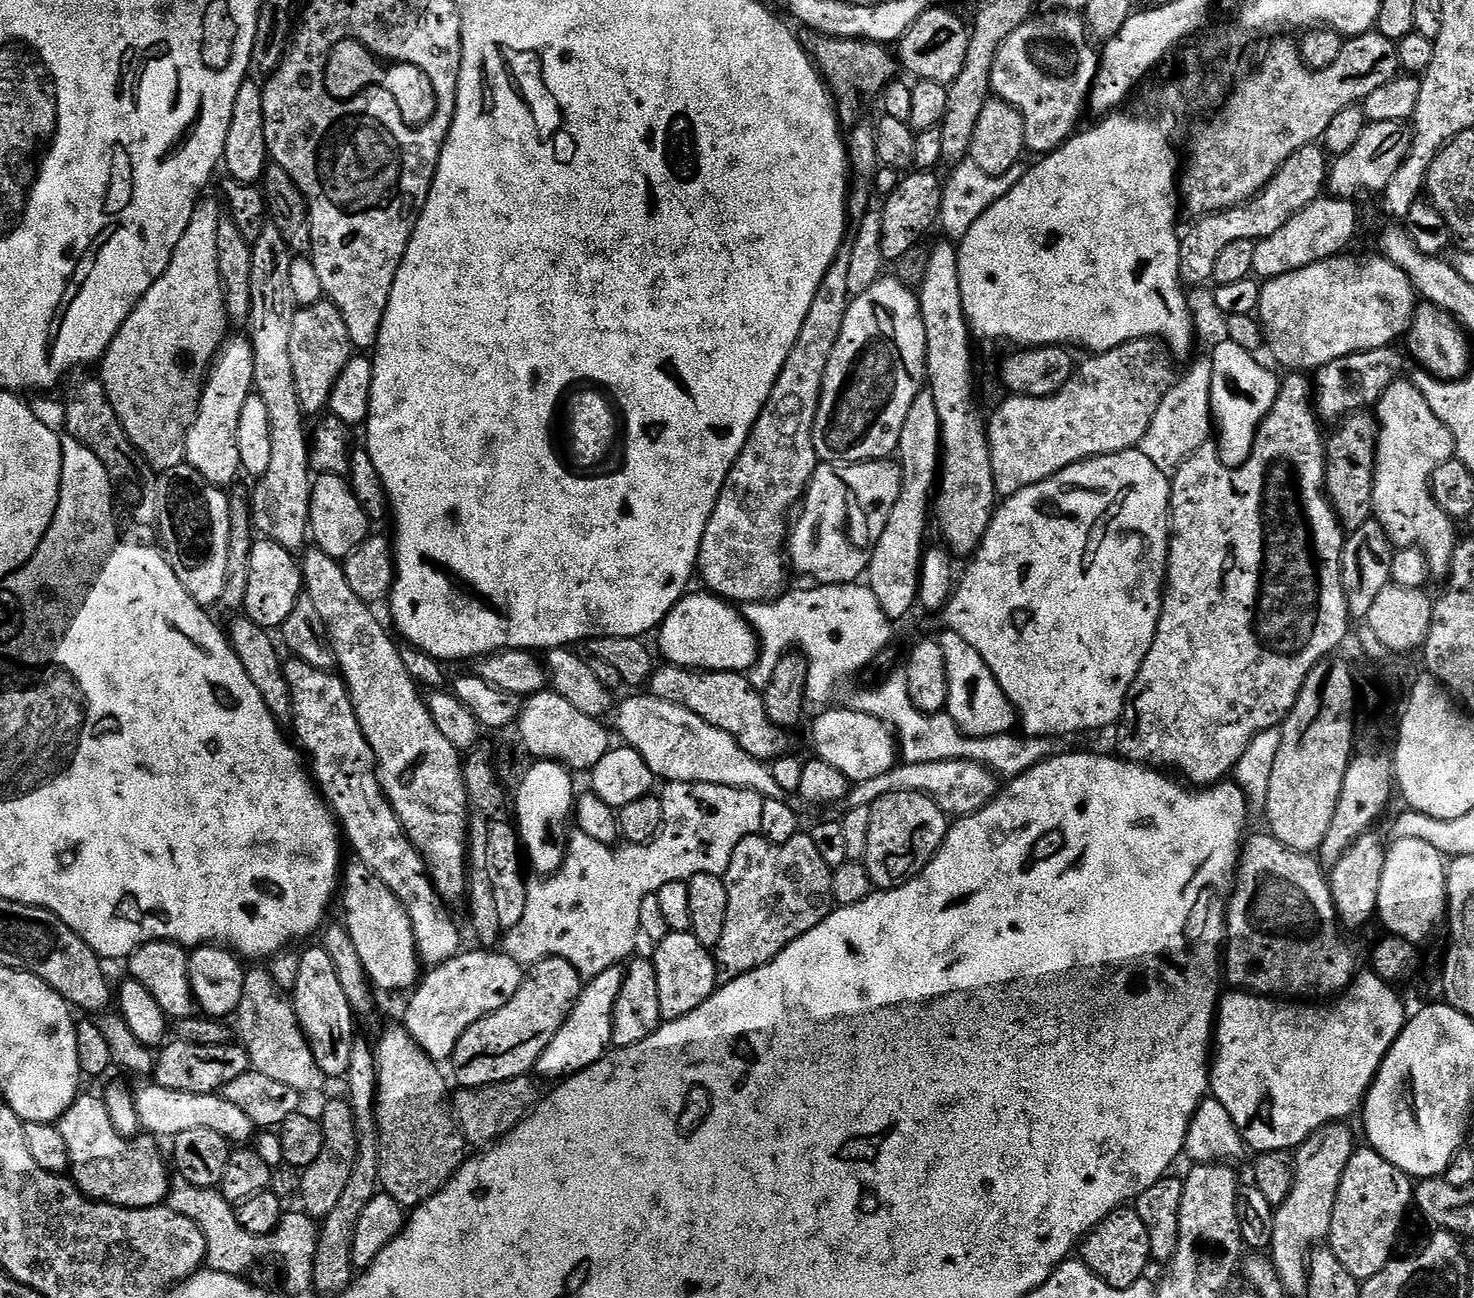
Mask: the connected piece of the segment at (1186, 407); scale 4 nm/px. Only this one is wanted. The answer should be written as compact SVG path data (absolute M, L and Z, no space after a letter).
M1202 358L1185 376L1183 373L1164 395L1138 447L1160 472L1172 474L1182 461L1201 451L1203 444L1200 443L1207 434L1209 436L1212 423L1211 362L1208 358Z

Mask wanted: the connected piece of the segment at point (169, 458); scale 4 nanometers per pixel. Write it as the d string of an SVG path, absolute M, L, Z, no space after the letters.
M207 198L201 199L197 203L194 214L190 218L190 226L186 226L186 230L182 234L182 238L178 242L178 246L174 250L174 254L170 258L170 266L162 274L162 278L158 278L158 282L154 282L154 286L150 286L150 290L141 300L137 300L132 313L126 318L126 322L118 330L118 334L110 342L107 352L104 353L102 363L99 365L98 379L104 384L104 390L108 395L108 402L120 425L124 428L126 434L130 438L130 442L135 446L137 453L141 457L148 459L148 464L153 468L156 474L169 472L171 468L181 467L185 463L184 458L184 435L188 433L188 428L192 425L192 420L196 417L196 411L200 405L200 390L204 383L204 378L212 359L216 357L216 351L220 349L220 343L226 339L226 333L230 328L228 312L224 309L224 288L220 285L220 275L218 274L218 226L222 222L222 208Z

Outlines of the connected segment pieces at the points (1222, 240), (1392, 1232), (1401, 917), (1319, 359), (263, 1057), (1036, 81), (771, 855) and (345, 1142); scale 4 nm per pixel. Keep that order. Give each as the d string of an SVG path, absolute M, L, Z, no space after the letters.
M1307 144L1302 150L1290 154L1286 162L1277 170L1263 192L1252 197L1247 204L1239 204L1225 212L1215 212L1213 216L1201 216L1196 225L1180 236L1180 278L1185 285L1208 284L1214 272L1214 258L1222 254L1225 246L1239 240L1265 240L1270 234L1282 230L1298 210L1310 206L1310 202L1321 199L1326 188L1329 157L1323 147Z
M1371 1146L1357 1147L1343 1174L1334 1204L1332 1229L1327 1234L1332 1250L1361 1282L1374 1278L1393 1259L1392 1247L1414 1204L1414 1180Z
M1401 840L1392 844L1386 852L1384 869L1382 870L1382 890L1378 892L1379 923L1388 927L1387 931L1393 936L1400 936L1410 943L1420 946L1423 940L1435 930L1446 916L1448 902L1448 873L1446 871L1445 857L1441 856L1434 846L1426 842Z
M1348 254L1319 260L1302 270L1282 274L1260 285L1258 319L1264 331L1264 344L1284 370L1315 370L1334 362L1334 358L1346 358L1355 352L1387 348L1396 334L1409 323L1418 307L1418 295L1411 279L1402 269L1383 258L1366 260L1359 264Z
M252 966L245 971L244 997L234 1024L239 1036L244 1038L242 1047L248 1051L251 1071L266 1074L266 1078L274 1078L274 1082L282 1082L282 1086L290 1086L290 1090L301 1094L316 1092L326 1083L324 1072L304 1036L300 1019L296 1017L295 1003L276 985L267 967Z
M1063 10L1051 14L1053 16L1048 16L1045 20L1030 18L1025 24L1018 25L1006 38L1006 42L998 46L998 54L992 63L992 92L1014 110L1018 110L1024 123L1025 149L1029 153L1040 152L1036 154L1055 152L1062 143L1061 137L1065 135L1064 127L1074 123L1086 112L1088 93L1092 91L1092 83L1096 81L1096 71L1100 65L1100 52L1090 39L1085 17Z
M801 834L790 838L785 844L775 844L765 840L763 835L747 836L736 848L728 871L723 873L728 910L726 930L722 930L722 938L718 945L718 960L729 968L729 973L750 972L753 968L761 968L775 959L784 948L790 946L798 937L806 934L814 926L821 924L833 911L832 894L833 869L818 854L818 846L814 846L811 835Z
M332 1104L324 1112L322 1125L324 1130L324 1145L322 1152L316 1161L308 1168L303 1169L300 1180L300 1196L304 1199L303 1211L313 1218L323 1218L338 1206L338 1198L342 1198L342 1190L346 1190L346 1184L350 1182L350 1176L354 1170L356 1153L358 1151L358 1133L356 1121L352 1115L352 1109L348 1106L339 1108Z

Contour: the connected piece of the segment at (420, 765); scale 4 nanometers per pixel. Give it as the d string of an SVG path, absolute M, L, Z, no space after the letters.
M315 546L309 547L303 556L303 591L310 598L310 602L314 602L314 610L318 614L320 624L324 628L324 635L328 637L328 644L332 648L335 667L337 669L340 667L339 675L345 687L348 688L349 699L352 700L352 715L358 720L358 726L368 743L368 751L372 752L376 759L376 773L382 790L391 802L392 809L398 814L400 825L404 827L410 842L420 851L437 894L449 905L455 906L460 899L463 901L469 895L470 801L464 781L461 753L457 752L454 746L450 746L450 741L442 735L442 730L434 726L434 718L430 714L417 681L412 680L406 666L402 666L401 649L396 648L395 642L388 637L387 630L380 625L379 618L372 613L375 611L360 601L354 591L350 590L344 577L343 563L330 558L321 548Z

